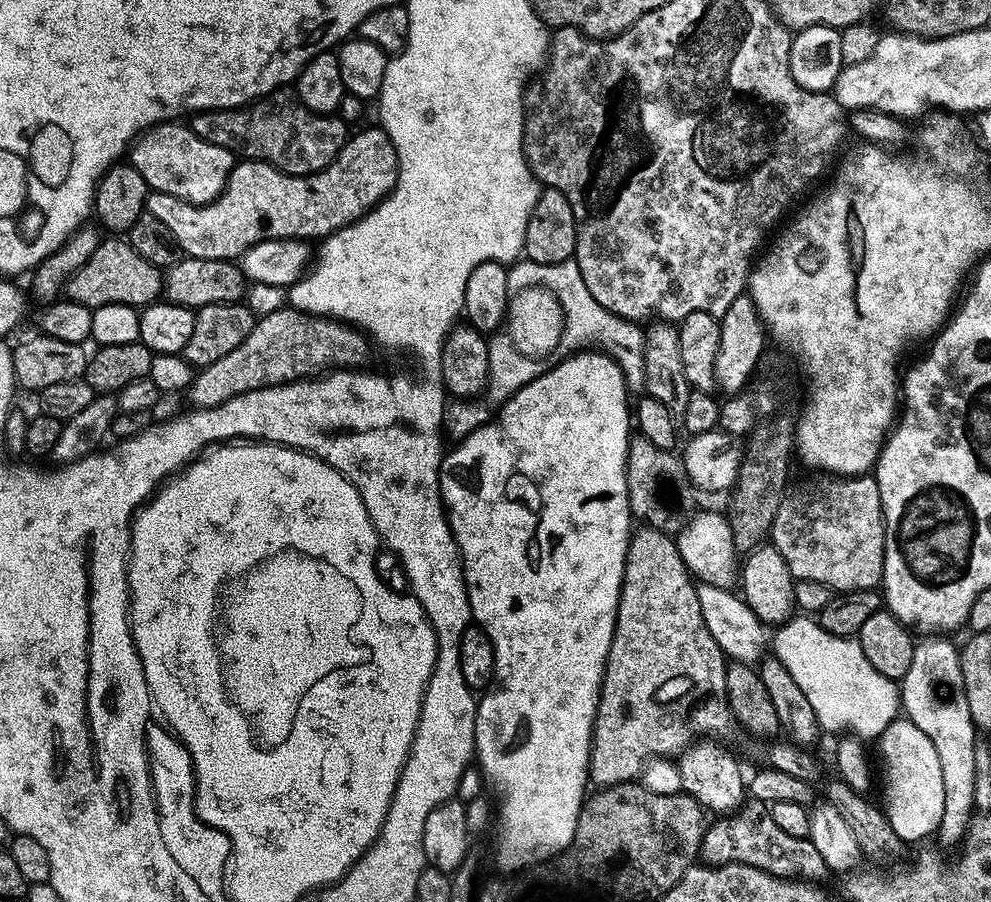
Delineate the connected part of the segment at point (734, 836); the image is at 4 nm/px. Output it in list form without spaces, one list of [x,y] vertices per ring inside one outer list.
[[[749,799],[735,812],[721,815],[717,820],[720,820],[717,824],[707,825],[704,841],[700,843],[699,859],[705,865],[745,864],[783,880],[805,882],[820,882],[824,875],[829,875],[830,870],[826,862],[822,862],[822,854],[814,850],[814,842],[807,838],[790,838],[790,834],[785,834],[778,827],[778,822],[774,822],[769,805],[762,800]]]

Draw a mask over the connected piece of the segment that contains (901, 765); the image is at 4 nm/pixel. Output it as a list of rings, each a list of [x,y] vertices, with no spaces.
[[[898,718],[878,737],[884,770],[882,809],[892,830],[906,844],[918,842],[939,829],[945,809],[942,766],[933,742],[907,718]]]

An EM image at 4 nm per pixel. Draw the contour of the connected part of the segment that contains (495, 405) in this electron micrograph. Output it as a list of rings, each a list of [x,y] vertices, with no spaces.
[[[527,258],[521,259],[519,262],[513,263],[508,268],[508,313],[505,316],[505,323],[502,333],[493,335],[488,343],[488,385],[485,388],[482,397],[474,399],[458,398],[451,401],[444,409],[444,427],[445,435],[452,439],[452,442],[464,440],[473,430],[480,428],[493,419],[494,411],[499,409],[501,404],[504,404],[510,399],[522,386],[528,385],[534,378],[540,377],[555,365],[561,358],[567,358],[581,350],[587,349],[587,344],[597,344],[600,348],[605,348],[606,351],[616,351],[616,360],[619,371],[623,372],[624,380],[628,383],[629,389],[640,390],[644,386],[644,333],[645,329],[639,323],[631,320],[621,320],[613,312],[608,312],[602,306],[598,306],[598,302],[594,302],[594,298],[590,298],[590,290],[586,290],[586,282],[582,282],[582,274],[578,270],[575,259],[567,260],[561,264],[540,264]]]

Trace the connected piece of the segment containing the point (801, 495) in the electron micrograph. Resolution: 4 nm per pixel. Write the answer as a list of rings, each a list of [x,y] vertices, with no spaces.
[[[812,474],[797,488],[789,487],[774,515],[770,543],[786,558],[796,580],[822,582],[833,593],[876,588],[884,578],[884,507],[875,475]]]

